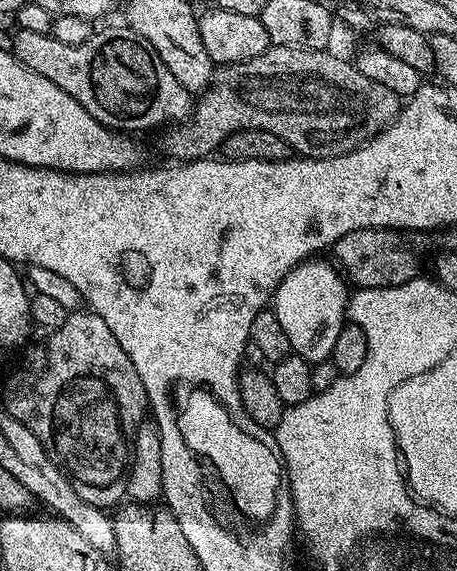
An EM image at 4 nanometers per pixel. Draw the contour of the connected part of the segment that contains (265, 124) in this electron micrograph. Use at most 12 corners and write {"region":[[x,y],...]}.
{"region":[[275,45],[223,65],[185,123],[178,163],[241,129],[339,157],[400,99],[331,51]]}

